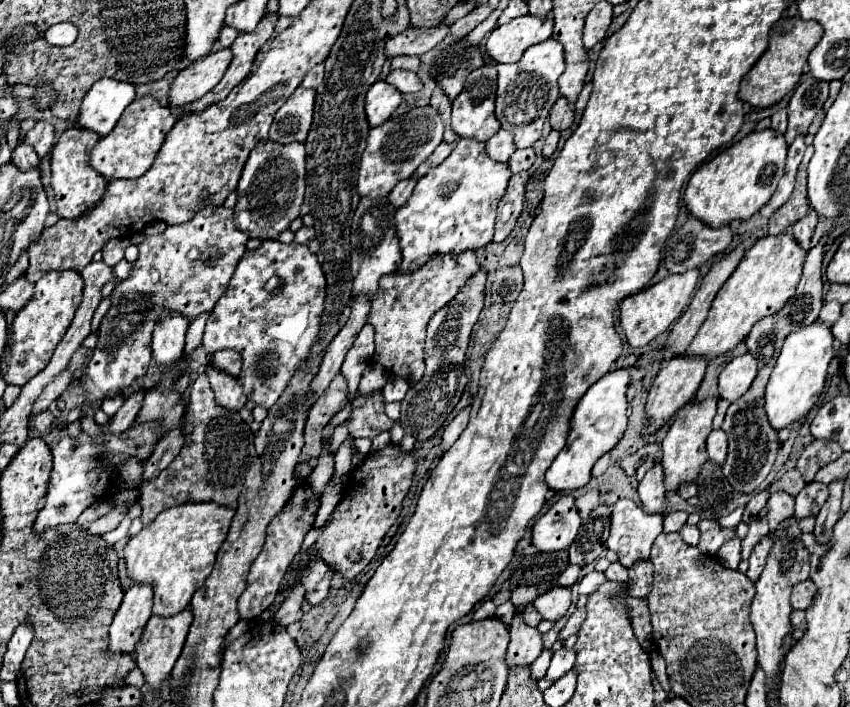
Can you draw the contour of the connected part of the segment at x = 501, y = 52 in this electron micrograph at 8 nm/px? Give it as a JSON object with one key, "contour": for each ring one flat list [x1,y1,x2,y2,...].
{"contour":[[526,15,512,19,510,23,500,25,490,33,486,41,486,53,496,63,518,63,530,45,552,37,552,27,552,17]]}

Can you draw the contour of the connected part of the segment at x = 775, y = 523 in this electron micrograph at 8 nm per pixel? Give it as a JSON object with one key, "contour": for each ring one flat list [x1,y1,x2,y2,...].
{"contour":[[778,491,768,499,768,521,770,521,770,531,776,531,776,527,780,527,780,523,786,517,794,515,794,497]]}

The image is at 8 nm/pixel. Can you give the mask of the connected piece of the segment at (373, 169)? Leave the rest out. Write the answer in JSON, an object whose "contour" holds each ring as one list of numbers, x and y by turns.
{"contour":[[426,105,408,111,396,119,388,119,378,127,370,129,368,147,362,155,360,173,358,173,358,191,362,197,384,197,392,191,392,187,414,175,418,165,432,155,432,151,442,143,444,121,440,113]]}

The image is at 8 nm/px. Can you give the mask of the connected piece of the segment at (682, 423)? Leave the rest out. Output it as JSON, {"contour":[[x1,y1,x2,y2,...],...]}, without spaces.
{"contour":[[706,399,702,403,688,403,686,407,682,407,676,413,676,417,662,441,662,453,664,453,662,465,664,465,666,493,678,491,680,485,694,483,698,479,702,465,708,461,706,437,712,431,712,417,716,415,716,403,718,403,718,399]]}

